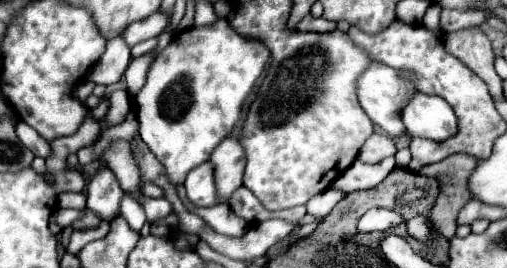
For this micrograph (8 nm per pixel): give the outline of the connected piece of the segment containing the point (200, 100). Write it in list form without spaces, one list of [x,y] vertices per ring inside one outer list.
[[[228,20],[190,28],[176,36],[152,62],[148,80],[136,96],[140,138],[164,164],[174,184],[184,184],[186,174],[206,162],[212,150],[236,128],[242,104],[252,92],[270,50],[264,44],[238,36]]]

